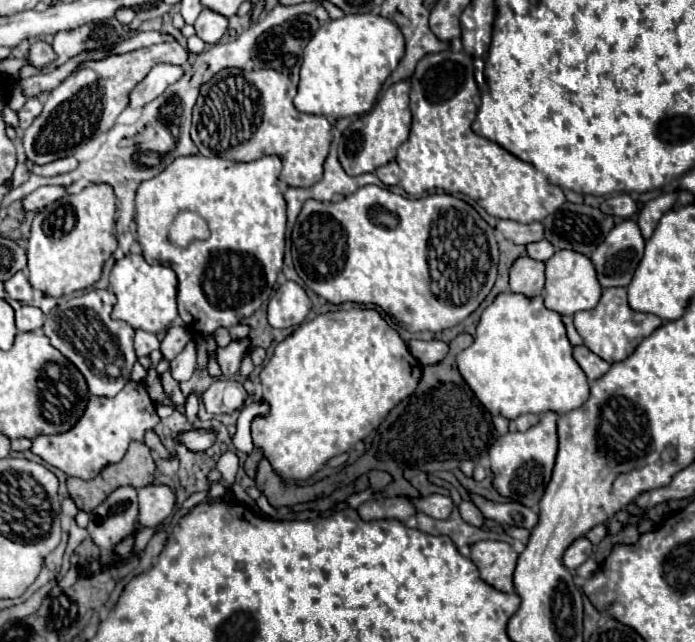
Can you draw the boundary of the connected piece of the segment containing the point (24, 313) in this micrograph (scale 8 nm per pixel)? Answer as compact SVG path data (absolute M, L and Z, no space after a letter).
M21 306L15 312L15 322L19 332L37 332L43 326L43 312L33 306Z

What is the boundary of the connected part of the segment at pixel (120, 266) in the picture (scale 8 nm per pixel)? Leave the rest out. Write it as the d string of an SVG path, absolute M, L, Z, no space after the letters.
M125 254L111 270L111 292L117 296L113 318L131 324L133 328L159 334L177 318L177 276L169 266L147 264L141 254Z

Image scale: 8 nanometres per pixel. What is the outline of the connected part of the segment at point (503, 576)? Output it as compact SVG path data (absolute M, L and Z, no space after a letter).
M485 540L471 546L471 560L477 564L481 578L501 592L513 592L513 572L519 554L507 544Z

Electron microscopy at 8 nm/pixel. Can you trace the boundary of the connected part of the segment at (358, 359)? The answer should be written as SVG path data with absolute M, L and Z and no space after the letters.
M351 308L315 316L277 344L271 360L261 372L263 400L271 410L265 418L253 420L255 448L263 450L265 458L285 480L305 480L329 458L347 452L369 436L393 406L415 392L419 378L421 364L409 354L401 336L391 330L375 310Z

